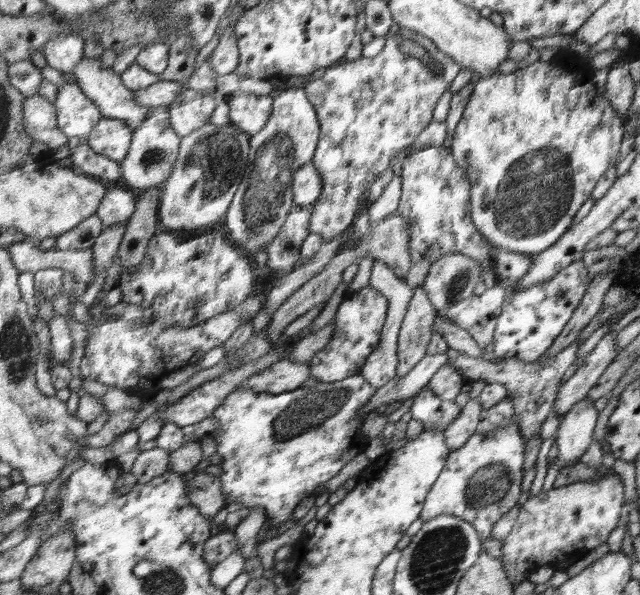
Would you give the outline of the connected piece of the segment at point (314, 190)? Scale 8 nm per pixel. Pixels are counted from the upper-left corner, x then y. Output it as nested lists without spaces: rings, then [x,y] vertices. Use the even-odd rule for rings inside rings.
[[[312,161],[301,166],[292,175],[292,191],[295,193],[295,205],[312,210],[323,193],[323,177]]]

